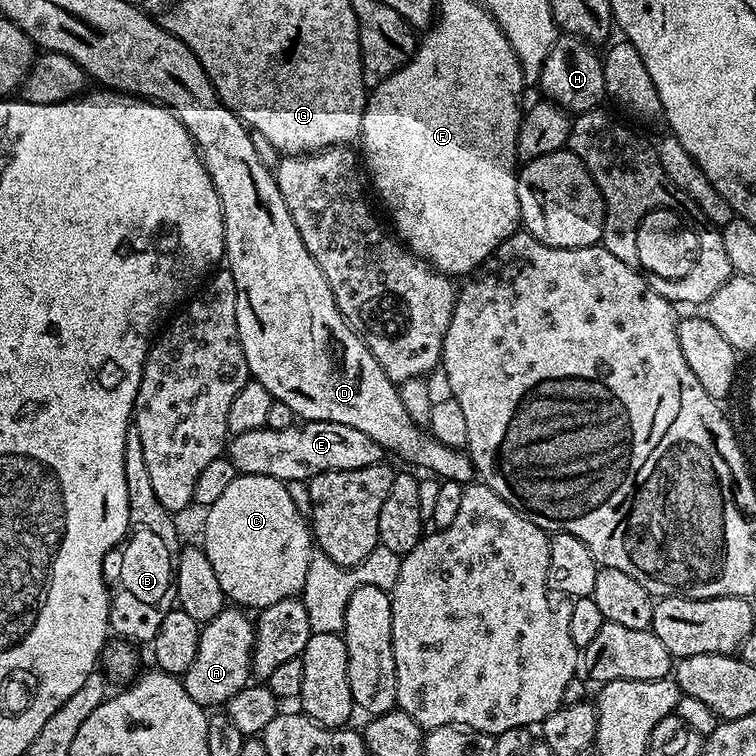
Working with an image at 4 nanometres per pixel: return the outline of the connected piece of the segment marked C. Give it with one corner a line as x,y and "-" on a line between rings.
237,474
218,502
207,505
206,512
202,547
214,566
218,586
233,605
259,610
303,593
314,541
309,521
294,506
285,481

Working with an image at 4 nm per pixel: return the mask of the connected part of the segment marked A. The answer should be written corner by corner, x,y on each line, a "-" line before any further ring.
225,606
213,620
201,627
198,642
198,658
194,658
194,666
183,674
184,689
194,702
198,702
206,710
216,710
227,705
234,694
249,687
252,676
252,647
256,641
254,620
247,611
236,606

